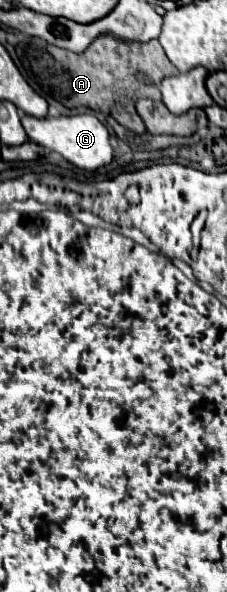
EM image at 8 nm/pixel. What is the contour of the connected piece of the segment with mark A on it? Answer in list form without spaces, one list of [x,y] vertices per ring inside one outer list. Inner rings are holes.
[[[108,35],[98,37],[84,53],[72,53],[66,49],[60,49],[56,45],[50,45],[44,39],[26,39],[24,45],[20,45],[20,59],[26,67],[26,79],[34,85],[34,89],[44,91],[46,95],[54,97],[62,105],[76,109],[76,107],[90,107],[94,111],[104,111],[112,115],[120,125],[126,129],[142,135],[146,133],[146,127],[136,113],[136,101],[142,97],[160,99],[158,83],[164,77],[178,75],[178,69],[170,63],[166,57],[162,45],[154,39],[148,43],[124,43],[116,41]],[[146,71],[152,77],[152,85],[142,85],[136,81],[134,73]]]

